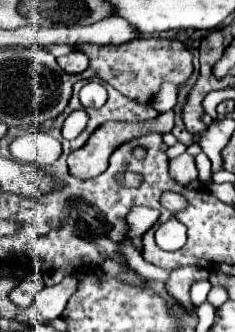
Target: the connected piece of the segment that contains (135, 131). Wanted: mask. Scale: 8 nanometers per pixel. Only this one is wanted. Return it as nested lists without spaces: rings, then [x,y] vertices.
[[[170,110],[170,112],[164,112],[164,114],[160,114],[156,120],[152,120],[152,122],[104,122],[98,130],[94,130],[94,134],[88,138],[88,142],[82,146],[82,148],[78,148],[78,150],[74,150],[70,156],[68,156],[68,172],[72,174],[72,176],[76,176],[76,178],[82,178],[82,180],[86,180],[86,178],[94,178],[94,176],[98,176],[98,174],[102,174],[102,170],[106,170],[108,168],[108,158],[110,158],[110,154],[122,144],[122,142],[128,142],[128,140],[132,140],[132,138],[138,138],[138,136],[142,136],[142,134],[146,134],[146,132],[170,132],[174,128],[174,112]]]

